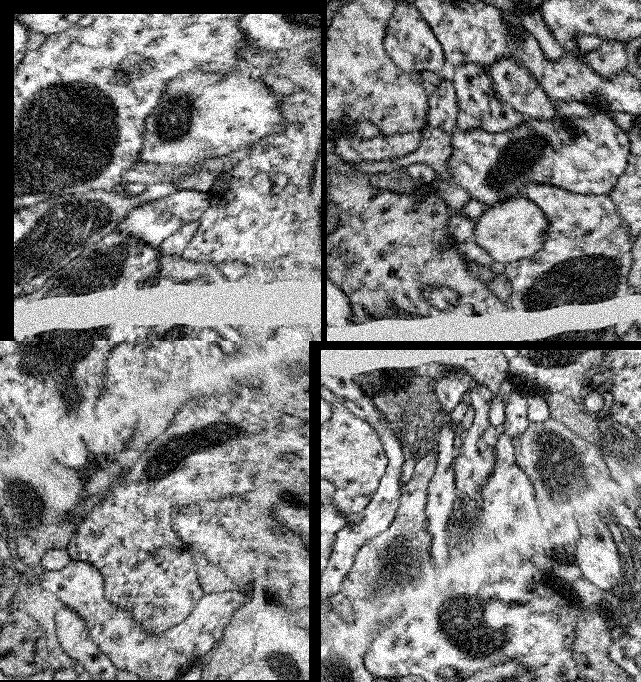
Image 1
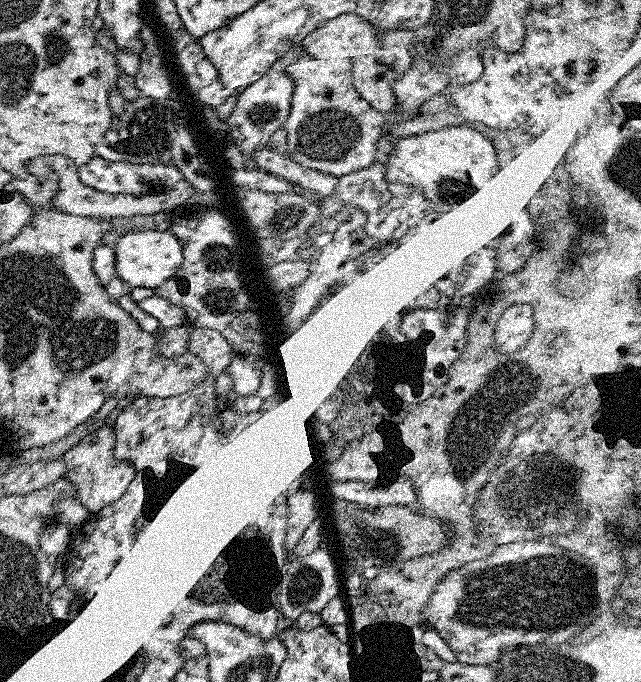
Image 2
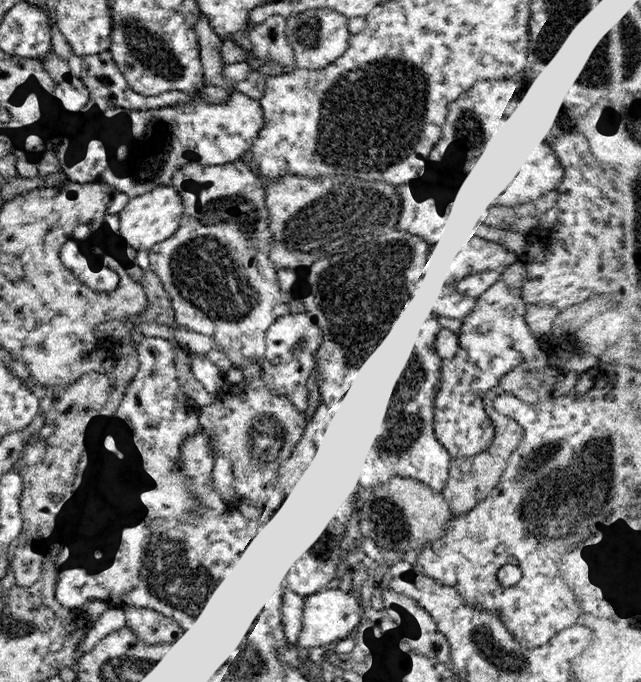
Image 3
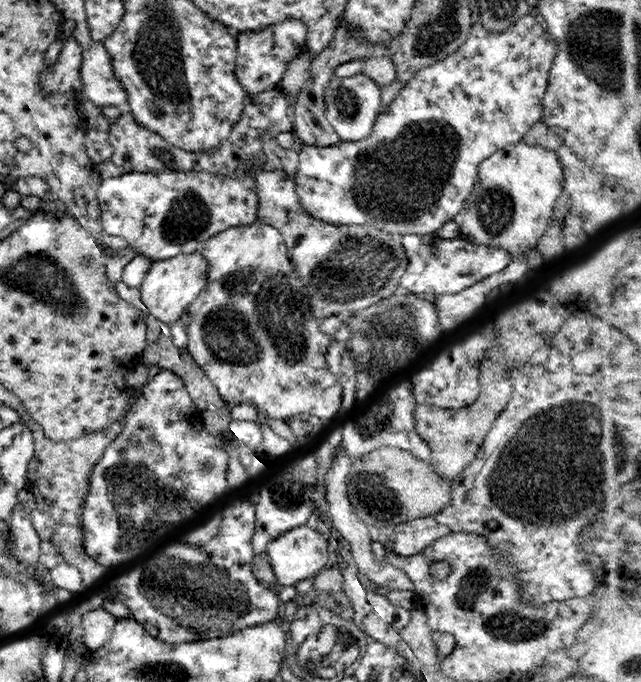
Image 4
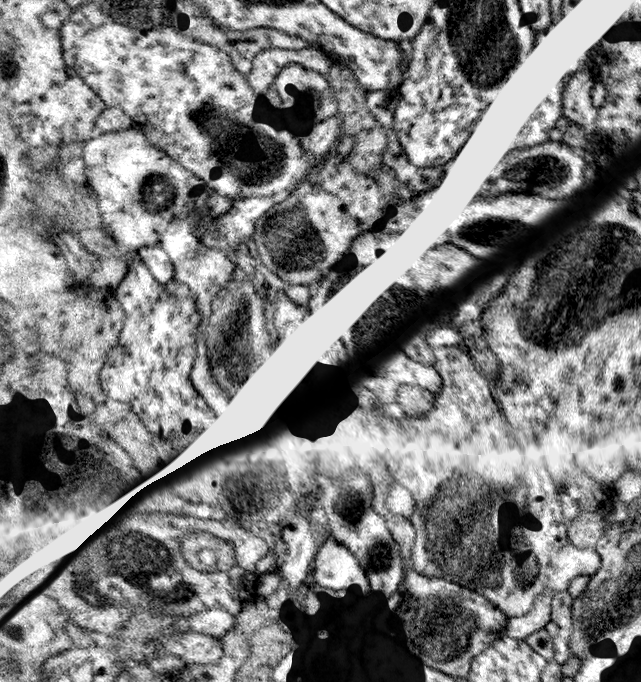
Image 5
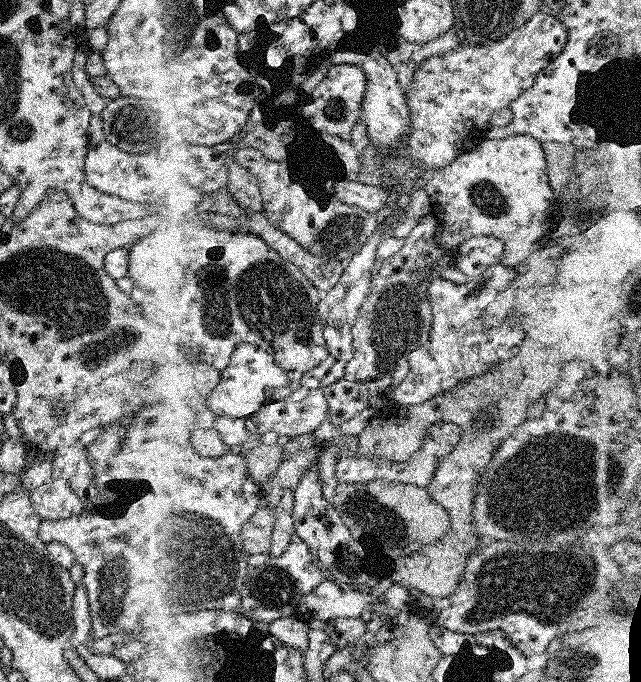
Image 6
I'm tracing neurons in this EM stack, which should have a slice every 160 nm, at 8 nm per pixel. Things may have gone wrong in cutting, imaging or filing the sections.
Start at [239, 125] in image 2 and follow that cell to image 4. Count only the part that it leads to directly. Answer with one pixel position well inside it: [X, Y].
[351, 102]

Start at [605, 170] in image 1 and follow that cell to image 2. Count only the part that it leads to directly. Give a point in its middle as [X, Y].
[124, 178]

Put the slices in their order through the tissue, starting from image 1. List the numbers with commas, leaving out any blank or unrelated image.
1, 3, 4, 5, 6, 2

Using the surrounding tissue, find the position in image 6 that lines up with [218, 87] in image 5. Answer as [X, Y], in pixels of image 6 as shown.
[422, 88]

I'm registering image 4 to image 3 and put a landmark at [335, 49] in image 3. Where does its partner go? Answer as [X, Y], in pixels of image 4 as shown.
[368, 107]

